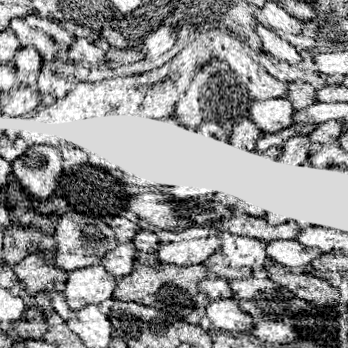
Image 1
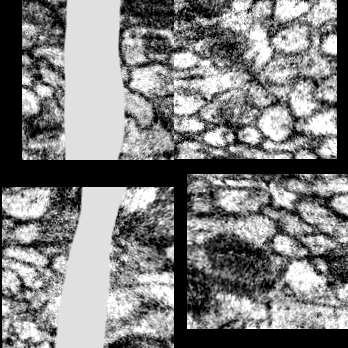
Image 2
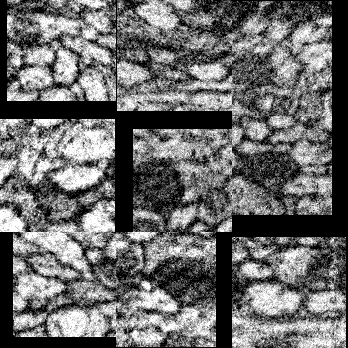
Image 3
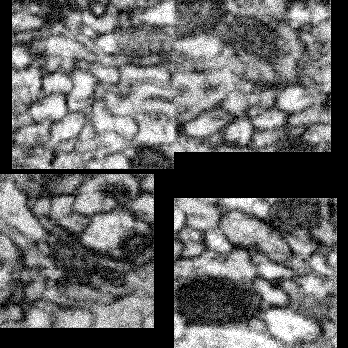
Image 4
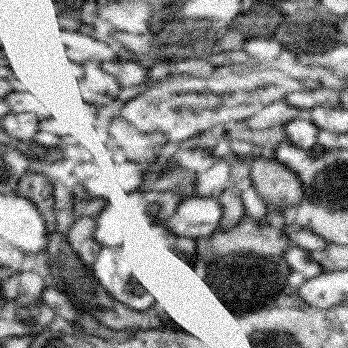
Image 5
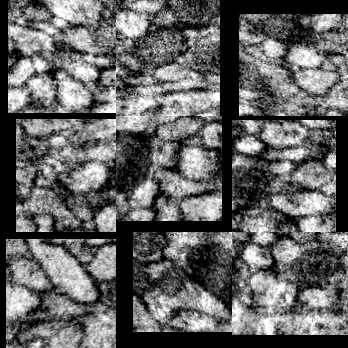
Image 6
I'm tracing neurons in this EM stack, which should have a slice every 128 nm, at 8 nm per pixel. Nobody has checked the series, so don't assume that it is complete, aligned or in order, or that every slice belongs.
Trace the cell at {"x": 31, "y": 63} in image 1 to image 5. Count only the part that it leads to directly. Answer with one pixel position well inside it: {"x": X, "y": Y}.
{"x": 99, "y": 87}

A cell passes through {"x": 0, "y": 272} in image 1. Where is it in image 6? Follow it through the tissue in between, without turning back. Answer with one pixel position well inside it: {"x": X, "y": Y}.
{"x": 23, "y": 270}

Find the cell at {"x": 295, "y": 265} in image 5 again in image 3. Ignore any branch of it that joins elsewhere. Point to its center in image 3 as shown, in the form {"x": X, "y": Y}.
{"x": 254, "y": 270}

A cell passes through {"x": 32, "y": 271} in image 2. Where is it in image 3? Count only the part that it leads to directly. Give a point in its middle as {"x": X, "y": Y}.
{"x": 91, "y": 82}

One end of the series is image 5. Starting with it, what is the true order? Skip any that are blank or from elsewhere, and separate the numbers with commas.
5, 4, 3, 6, 2, 1

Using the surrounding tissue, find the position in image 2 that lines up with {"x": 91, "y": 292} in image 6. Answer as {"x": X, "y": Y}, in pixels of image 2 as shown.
{"x": 143, "y": 102}

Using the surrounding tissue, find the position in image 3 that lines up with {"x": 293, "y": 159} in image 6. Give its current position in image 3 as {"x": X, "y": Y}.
{"x": 278, "y": 143}

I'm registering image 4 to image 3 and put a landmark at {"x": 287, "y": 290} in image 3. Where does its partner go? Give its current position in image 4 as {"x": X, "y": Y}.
{"x": 290, "y": 319}

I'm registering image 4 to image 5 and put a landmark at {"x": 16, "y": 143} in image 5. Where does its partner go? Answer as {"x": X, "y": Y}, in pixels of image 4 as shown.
{"x": 33, "y": 151}

